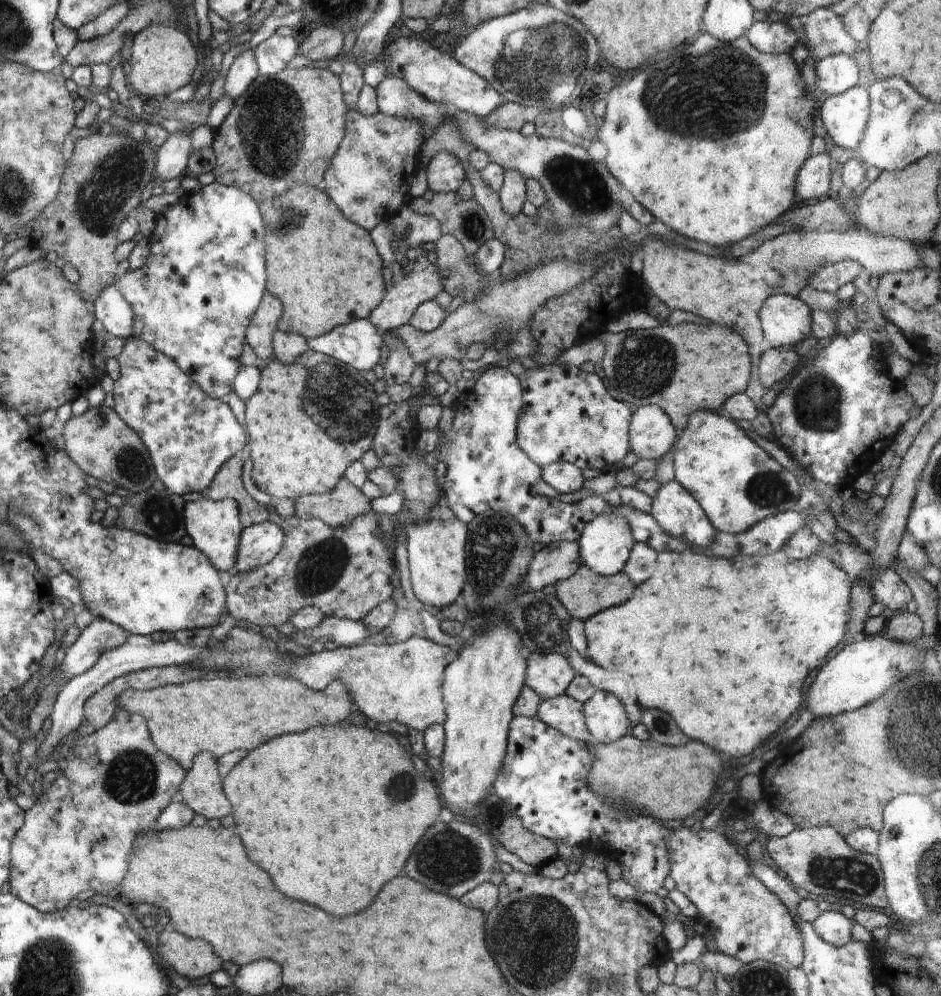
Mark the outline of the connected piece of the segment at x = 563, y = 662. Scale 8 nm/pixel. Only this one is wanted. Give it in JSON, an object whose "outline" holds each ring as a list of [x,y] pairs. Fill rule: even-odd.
{"outline":[[[532,650],[528,658],[527,686],[534,689],[542,700],[566,693],[576,675],[575,669],[562,653]]]}

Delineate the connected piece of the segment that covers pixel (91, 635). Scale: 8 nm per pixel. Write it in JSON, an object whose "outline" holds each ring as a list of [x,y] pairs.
{"outline":[[[95,619],[89,624],[76,642],[67,648],[60,667],[69,680],[86,672],[105,652],[125,643],[131,634],[106,619]]]}

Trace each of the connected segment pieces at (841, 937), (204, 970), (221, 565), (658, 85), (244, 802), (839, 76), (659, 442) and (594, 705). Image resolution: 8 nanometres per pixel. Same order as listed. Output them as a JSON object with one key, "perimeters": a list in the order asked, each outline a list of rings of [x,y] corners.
{"perimeters":[[[[827,911],[813,922],[813,929],[821,939],[834,946],[841,947],[852,941],[851,930],[854,922],[843,913]]],[[[174,929],[160,933],[158,944],[158,956],[189,980],[221,970],[222,960],[206,940],[192,939]]],[[[204,495],[200,500],[185,503],[185,527],[196,548],[203,551],[221,573],[229,575],[237,560],[244,529],[235,499],[213,501]]],[[[702,34],[684,50],[652,66],[646,66],[626,84],[612,88],[606,100],[606,118],[597,136],[607,150],[604,164],[616,180],[634,196],[635,200],[652,213],[653,218],[662,220],[674,232],[694,238],[694,240],[702,240],[706,244],[714,244],[714,246],[732,244],[750,236],[758,228],[772,225],[779,216],[798,203],[795,196],[796,174],[812,154],[810,147],[815,136],[813,118],[817,100],[814,94],[807,91],[801,70],[798,69],[791,53],[760,52],[750,44],[747,35],[738,37],[732,42],[722,42],[711,34]]],[[[354,724],[316,726],[302,734],[286,734],[270,742],[264,742],[260,750],[252,750],[224,777],[224,790],[227,791],[227,798],[229,800],[232,798],[232,816],[236,820],[240,838],[244,838],[244,846],[248,846],[248,854],[252,854],[252,862],[264,866],[264,870],[272,874],[272,882],[276,882],[276,886],[280,886],[280,890],[284,890],[284,894],[288,894],[290,898],[310,902],[314,906],[320,906],[322,910],[328,910],[328,914],[336,914],[336,916],[356,914],[362,908],[370,906],[374,896],[380,892],[380,888],[404,870],[410,852],[424,836],[424,832],[438,820],[438,812],[442,810],[434,784],[426,776],[416,772],[408,752],[398,742],[398,738],[394,738],[388,732],[380,734],[378,730],[368,730],[364,726],[354,726]]],[[[835,54],[820,59],[815,64],[815,86],[829,97],[846,92],[858,85],[858,69],[853,57]]],[[[656,405],[638,407],[629,424],[630,451],[638,459],[658,461],[677,441],[668,415]]],[[[596,691],[585,703],[583,711],[592,741],[613,743],[630,734],[631,722],[622,701],[608,691]]]]}

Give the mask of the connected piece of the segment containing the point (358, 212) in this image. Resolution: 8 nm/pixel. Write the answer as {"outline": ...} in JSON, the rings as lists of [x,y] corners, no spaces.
{"outline":[[[348,110],[348,138],[328,170],[322,189],[332,194],[332,202],[352,216],[358,226],[374,228],[380,220],[387,221],[409,203],[410,180],[418,174],[420,150],[426,142],[421,124],[412,117],[398,118],[378,111],[372,116]]]}

